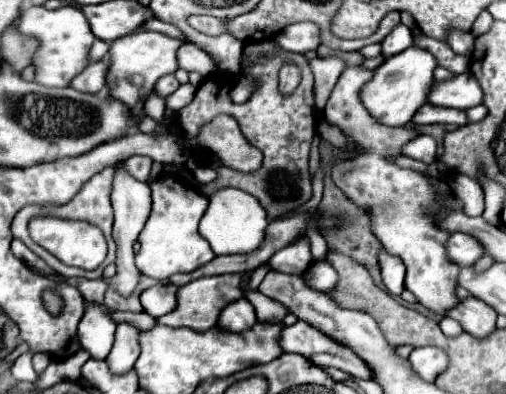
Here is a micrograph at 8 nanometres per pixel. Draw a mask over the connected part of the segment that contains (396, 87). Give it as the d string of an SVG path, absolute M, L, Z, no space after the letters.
M410 46L404 52L390 56L384 60L378 70L374 70L374 76L370 82L366 82L366 88L362 88L362 102L368 108L368 112L386 126L406 126L410 124L416 110L428 102L428 94L434 86L434 68L438 62L428 50Z

